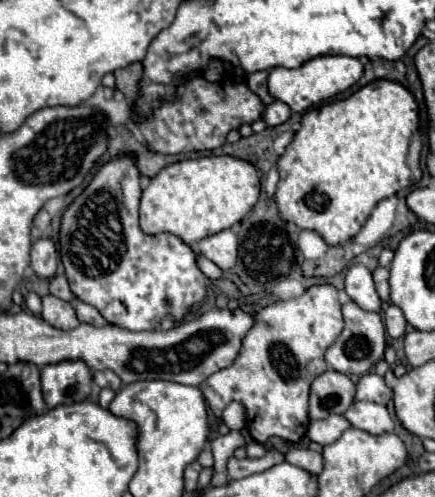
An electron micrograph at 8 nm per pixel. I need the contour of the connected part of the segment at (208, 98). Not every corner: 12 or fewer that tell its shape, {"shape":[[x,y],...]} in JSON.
{"shape":[[195,74],[139,124],[151,150],[223,146],[261,118],[245,82]]}

